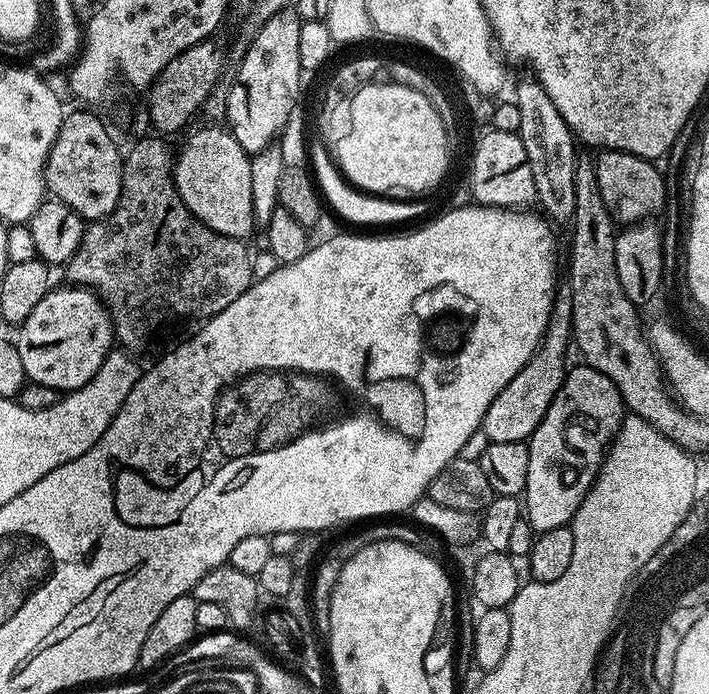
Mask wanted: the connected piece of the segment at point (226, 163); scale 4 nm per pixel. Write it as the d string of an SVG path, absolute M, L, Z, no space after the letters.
M227 131L200 132L189 140L184 153L178 156L174 168L176 189L180 191L184 205L203 224L221 232L223 236L247 241L252 227L258 224L252 212L251 169L249 153Z

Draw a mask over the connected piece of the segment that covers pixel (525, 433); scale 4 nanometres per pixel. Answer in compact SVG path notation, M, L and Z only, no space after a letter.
M564 298L557 299L556 306L552 310L552 322L550 334L545 335L536 353L514 374L514 378L494 398L490 410L486 410L482 425L483 435L488 435L491 442L518 442L527 441L532 431L542 422L546 410L550 410L550 402L554 402L554 394L562 386L566 375L566 363L564 359L570 352L570 325L572 323L572 310L569 301Z

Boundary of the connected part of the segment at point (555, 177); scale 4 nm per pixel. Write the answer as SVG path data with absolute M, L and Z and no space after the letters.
M534 80L522 83L514 95L520 110L520 126L517 130L522 146L525 147L527 164L530 166L535 184L536 198L551 219L571 219L575 215L578 191L574 186L575 137L557 112L557 107L546 94L545 88Z

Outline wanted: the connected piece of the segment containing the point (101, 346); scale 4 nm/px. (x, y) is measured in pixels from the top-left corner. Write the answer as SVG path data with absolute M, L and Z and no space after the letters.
M68 286L66 290L49 290L34 306L34 310L19 325L20 337L15 337L14 343L18 350L18 358L22 358L25 377L33 384L56 388L61 394L67 394L81 388L102 366L114 344L112 321L102 309L95 295L79 286Z

